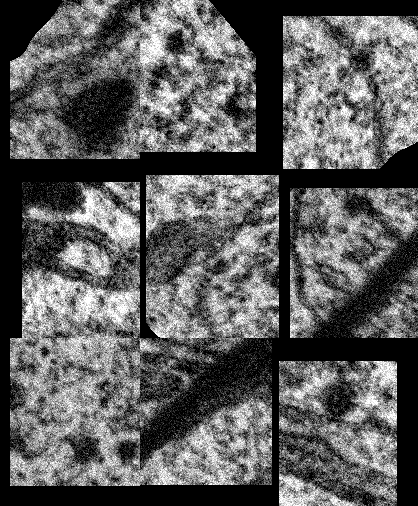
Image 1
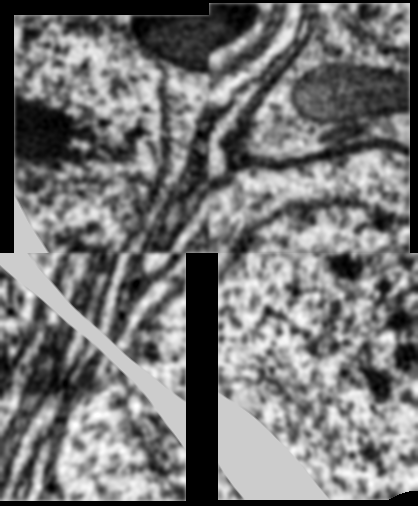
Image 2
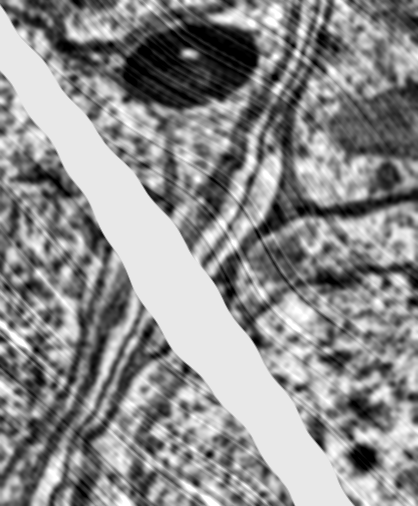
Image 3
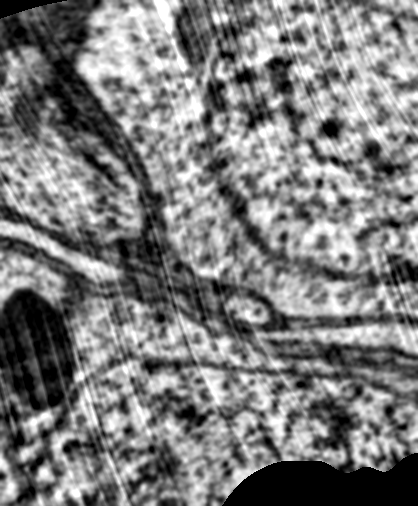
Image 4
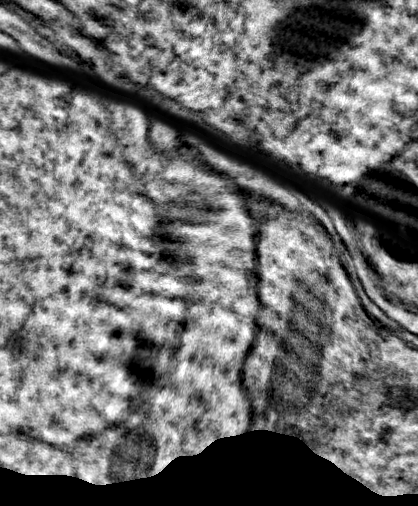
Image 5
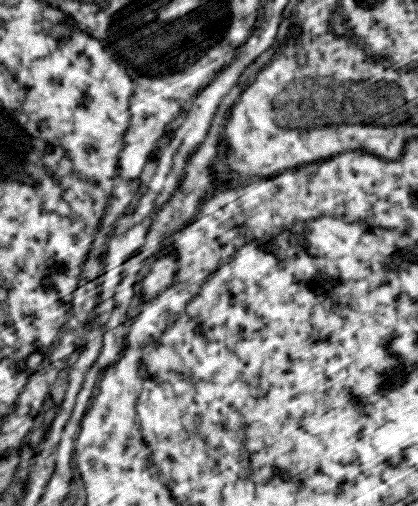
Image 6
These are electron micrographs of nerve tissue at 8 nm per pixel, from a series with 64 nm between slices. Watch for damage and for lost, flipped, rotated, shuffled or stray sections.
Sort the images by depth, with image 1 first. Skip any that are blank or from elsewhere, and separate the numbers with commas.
1, 4, 3, 5, 6, 2

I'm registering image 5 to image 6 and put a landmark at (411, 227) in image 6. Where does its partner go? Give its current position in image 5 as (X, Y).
(170, 393)

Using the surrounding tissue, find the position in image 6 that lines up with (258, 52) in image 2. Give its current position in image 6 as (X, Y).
(232, 56)

